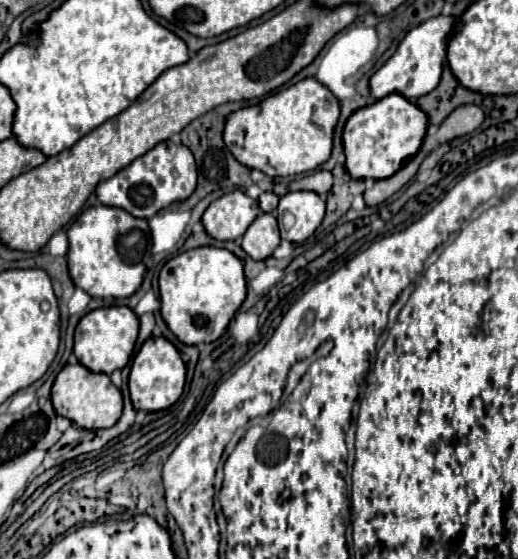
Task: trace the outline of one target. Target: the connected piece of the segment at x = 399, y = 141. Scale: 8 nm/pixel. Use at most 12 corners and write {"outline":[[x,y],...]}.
{"outline":[[391,93],[343,129],[345,171],[387,179],[425,137],[425,113]]}

